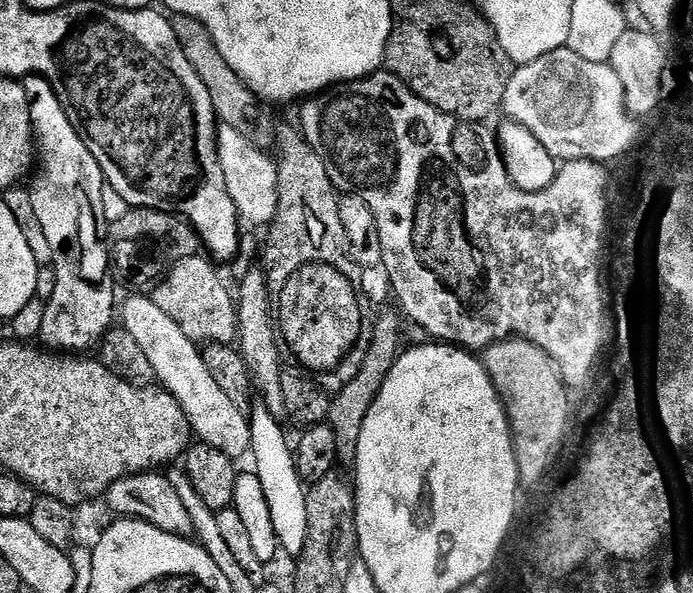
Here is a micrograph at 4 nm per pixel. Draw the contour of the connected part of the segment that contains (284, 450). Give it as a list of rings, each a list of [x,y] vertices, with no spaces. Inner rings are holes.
[[[262,402],[257,403],[250,413],[252,425],[252,446],[250,449],[251,459],[256,459],[254,471],[258,482],[262,482],[262,490],[266,493],[266,502],[270,505],[270,516],[274,518],[274,532],[278,534],[278,542],[281,549],[289,552],[292,558],[299,557],[302,546],[306,546],[306,498],[308,493],[306,485],[301,480],[296,469],[296,457],[293,445],[288,444],[288,436],[280,429],[281,421],[272,415],[271,410]]]

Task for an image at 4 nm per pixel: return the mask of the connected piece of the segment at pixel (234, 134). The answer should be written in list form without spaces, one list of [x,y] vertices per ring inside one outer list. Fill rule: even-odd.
[[[225,126],[217,131],[216,145],[222,162],[222,172],[226,174],[226,188],[230,190],[230,198],[234,198],[234,206],[238,210],[241,221],[245,225],[271,225],[272,219],[276,216],[278,201],[277,161],[267,151],[255,148],[238,130]]]

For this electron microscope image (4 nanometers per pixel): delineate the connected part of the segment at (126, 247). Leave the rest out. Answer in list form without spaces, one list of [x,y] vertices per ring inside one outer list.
[[[132,208],[112,228],[110,260],[114,272],[121,276],[132,290],[152,290],[186,258],[201,251],[200,235],[182,216],[153,208]]]

